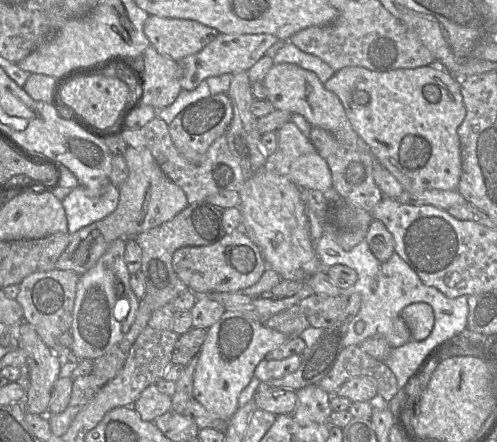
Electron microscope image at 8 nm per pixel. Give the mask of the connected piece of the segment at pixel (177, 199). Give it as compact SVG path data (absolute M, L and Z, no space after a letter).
M128 146L123 157L129 174L118 187L118 206L105 218L70 235L68 246L56 262L57 269L71 270L79 276L83 275L97 263L114 240L134 238L142 232L171 220L189 205L184 191L162 172L147 148Z

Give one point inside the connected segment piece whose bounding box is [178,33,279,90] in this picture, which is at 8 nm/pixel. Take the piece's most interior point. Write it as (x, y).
(228, 53)

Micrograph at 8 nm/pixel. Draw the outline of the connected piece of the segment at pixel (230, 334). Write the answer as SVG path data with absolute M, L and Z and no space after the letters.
M226 310L220 319L207 329L198 354L194 373L193 397L210 413L229 422L238 409L241 391L254 377L254 370L265 356L289 339L285 334L266 327L238 311Z

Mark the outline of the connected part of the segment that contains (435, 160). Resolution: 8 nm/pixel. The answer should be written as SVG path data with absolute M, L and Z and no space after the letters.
M431 65L385 72L350 66L336 71L323 85L338 96L354 131L370 147L372 155L401 183L405 191L457 190L461 175L457 130L466 115L460 79L445 69L436 69Z

